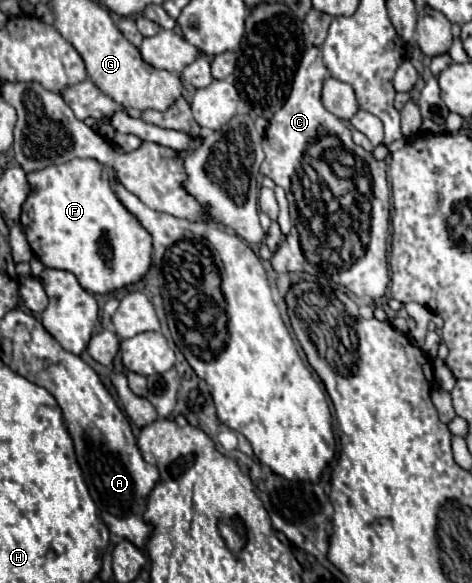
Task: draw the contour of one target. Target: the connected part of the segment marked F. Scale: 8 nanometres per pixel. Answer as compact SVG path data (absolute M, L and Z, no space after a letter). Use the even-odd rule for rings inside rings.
M85 158L85 160L69 160L65 164L57 164L57 166L47 166L43 170L37 170L37 172L29 172L27 174L27 180L29 184L35 186L35 192L29 196L29 200L25 200L23 204L23 212L21 212L21 224L25 228L25 234L27 234L27 240L33 248L33 254L47 266L47 268L59 268L59 270L67 270L67 272L73 272L79 280L79 284L89 290L89 292L95 292L95 294L109 294L113 290L119 290L127 284L133 284L137 282L151 266L151 236L149 232L141 226L141 222L123 206L123 202L117 198L115 190L113 190L113 176L111 172L107 172L105 166L101 166L97 160L91 160L91 158Z

